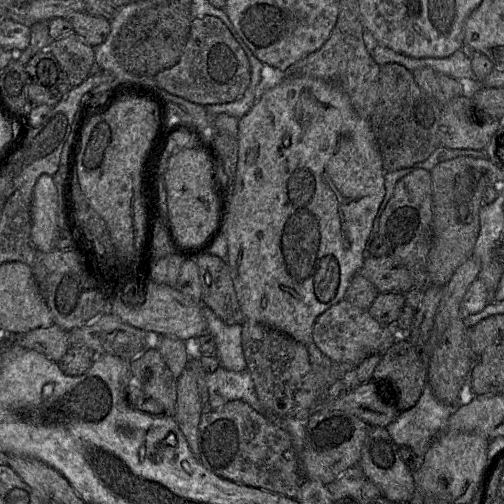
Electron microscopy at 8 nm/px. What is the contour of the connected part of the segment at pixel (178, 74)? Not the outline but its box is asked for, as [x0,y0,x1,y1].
[154,16,250,106]

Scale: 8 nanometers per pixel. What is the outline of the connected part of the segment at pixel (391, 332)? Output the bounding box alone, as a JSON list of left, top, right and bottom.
[312,299,400,363]

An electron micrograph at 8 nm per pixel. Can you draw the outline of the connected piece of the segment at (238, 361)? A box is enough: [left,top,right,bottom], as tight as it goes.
[201,306,247,372]

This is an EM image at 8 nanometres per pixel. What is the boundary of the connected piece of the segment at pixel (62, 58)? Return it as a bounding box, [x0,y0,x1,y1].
[48,34,94,87]

